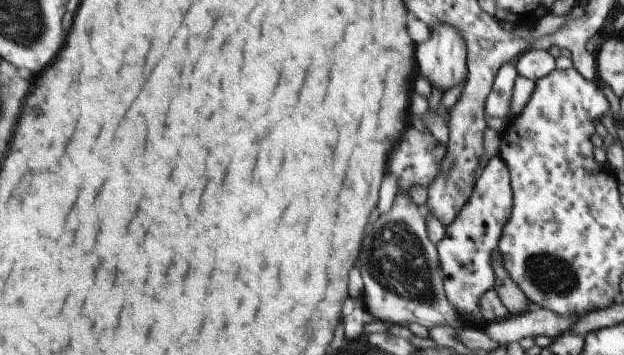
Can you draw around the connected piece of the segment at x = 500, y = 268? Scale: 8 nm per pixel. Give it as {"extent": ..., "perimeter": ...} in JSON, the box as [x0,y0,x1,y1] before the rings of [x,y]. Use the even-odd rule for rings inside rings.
{"extent":[494,249,534,315],"perimeter":[[[500,249],[494,254],[494,270],[498,278],[495,290],[511,315],[523,314],[534,306],[506,268],[506,260]]]}

